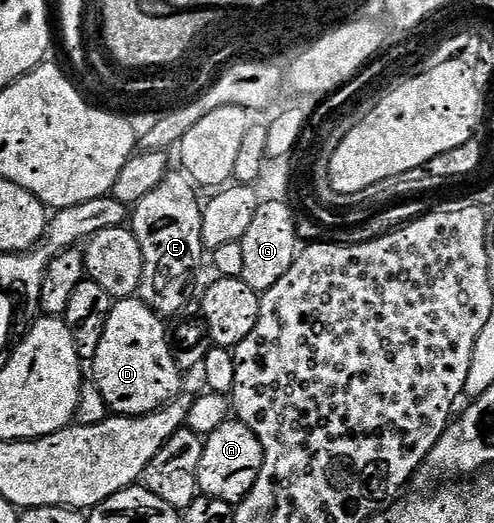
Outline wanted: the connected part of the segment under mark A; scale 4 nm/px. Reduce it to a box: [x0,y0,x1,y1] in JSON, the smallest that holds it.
[198,422,264,504]

